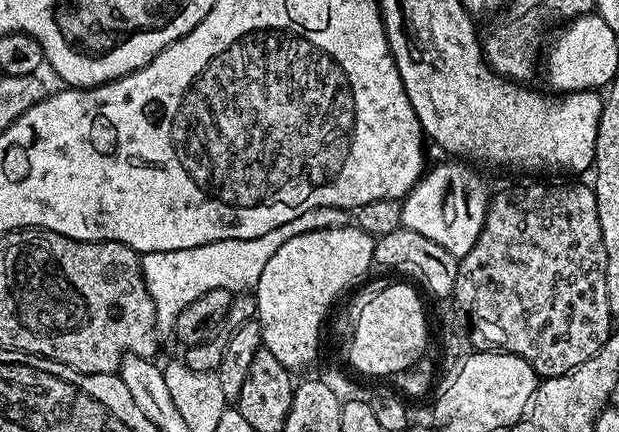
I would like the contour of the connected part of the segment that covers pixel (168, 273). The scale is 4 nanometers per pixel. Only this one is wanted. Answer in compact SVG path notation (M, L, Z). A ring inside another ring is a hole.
M315 209L306 211L306 215L298 215L298 219L290 219L290 223L282 223L282 227L274 227L274 231L266 231L266 235L258 235L258 239L226 239L218 243L206 243L202 247L143 254L140 266L146 291L150 291L150 299L154 299L157 330L175 330L178 315L182 315L182 311L186 311L186 307L190 307L190 303L194 303L198 295L206 295L206 291L229 289L235 295L255 290L258 279L262 279L266 263L270 263L274 256L274 251L278 251L282 243L294 239L294 235L342 227L349 224L349 221L349 210Z

